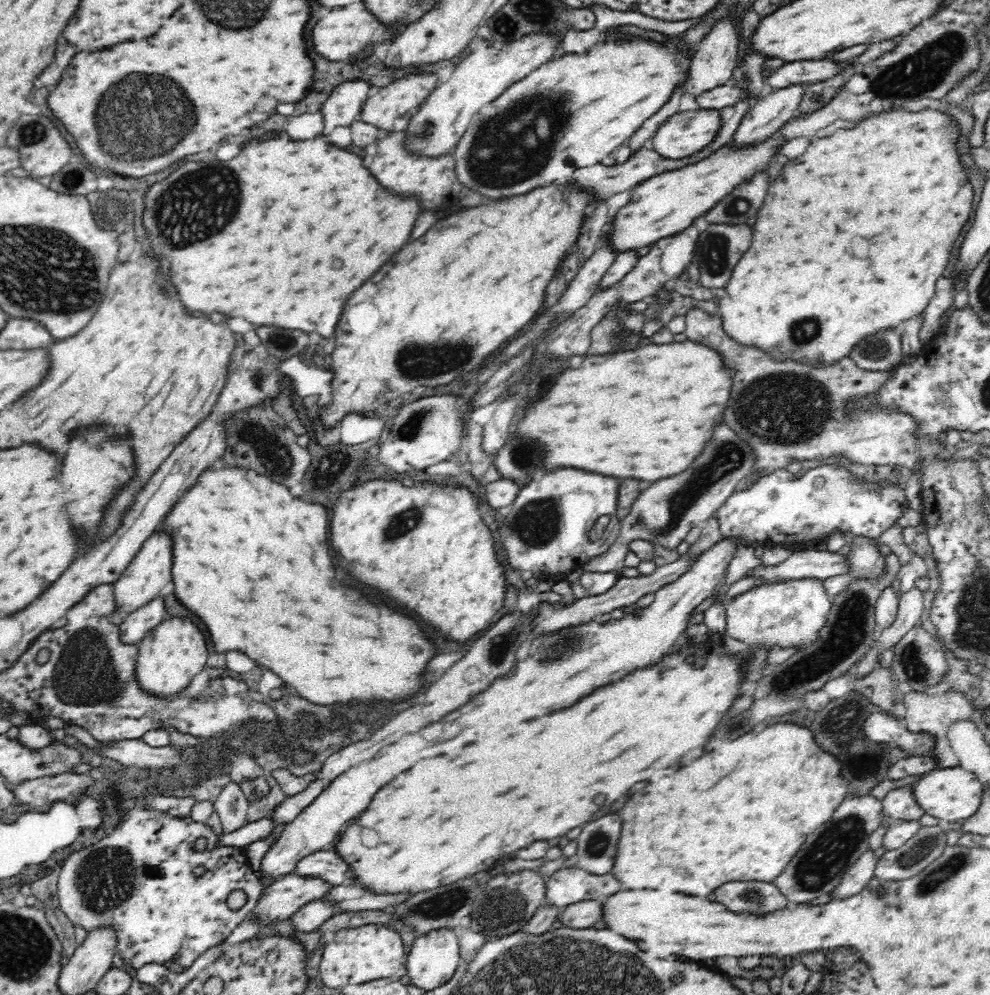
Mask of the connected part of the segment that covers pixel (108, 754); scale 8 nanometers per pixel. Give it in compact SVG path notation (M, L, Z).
M141 738L123 741L104 741L100 748L94 748L97 754L108 760L114 760L128 768L161 769L178 766L179 751L170 745L152 748Z

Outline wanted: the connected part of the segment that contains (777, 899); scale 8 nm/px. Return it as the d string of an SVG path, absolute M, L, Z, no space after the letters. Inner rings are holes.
M728 882L714 892L714 898L734 915L760 918L792 906L773 882Z

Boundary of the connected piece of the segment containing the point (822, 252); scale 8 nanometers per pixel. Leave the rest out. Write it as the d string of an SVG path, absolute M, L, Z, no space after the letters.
M924 110L924 112L914 112L914 114L890 114L890 116L884 116L884 118L874 118L874 120L866 120L862 124L858 124L856 128L852 130L836 130L830 138L815 138L812 139L808 150L806 150L802 156L790 159L781 168L781 171L774 177L774 180L770 182L770 190L768 190L768 196L762 204L762 208L758 210L758 216L756 216L756 222L752 226L752 242L750 242L750 248L742 254L742 258L736 262L734 270L732 270L732 278L728 280L726 286L724 286L724 298L713 301L714 312L720 317L722 321L722 330L736 343L742 347L752 346L752 349L758 349L764 351L766 355L776 359L778 362L794 362L803 363L804 365L810 365L812 367L834 367L838 365L844 358L851 356L851 351L856 348L858 342L862 342L864 338L876 335L881 331L890 331L903 325L905 321L913 318L917 314L921 314L928 307L929 302L934 296L934 290L936 290L936 279L942 277L942 272L946 270L948 262L950 262L950 249L952 248L952 242L960 236L958 232L962 230L962 225L970 218L970 212L972 212L972 184L968 182L968 176L962 172L962 166L958 160L958 154L956 153L956 127L950 128L950 122L944 118L944 114L940 114L940 110Z

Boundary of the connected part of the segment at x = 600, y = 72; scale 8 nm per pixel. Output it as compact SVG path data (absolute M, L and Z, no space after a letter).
M568 30L566 36L562 39L561 50L557 52L559 55L555 54L551 61L541 64L536 72L531 72L526 78L522 78L519 82L510 86L496 100L489 102L480 109L480 112L474 116L460 142L452 150L455 175L463 187L465 186L474 192L480 192L480 194L488 196L488 198L496 198L498 200L498 198L522 196L522 194L528 194L528 192L532 192L532 190L536 190L540 186L552 186L552 184L558 186L558 184L570 180L576 170L598 164L602 158L614 155L617 146L620 146L624 140L628 140L632 133L640 128L644 120L658 112L658 109L668 100L674 88L678 89L684 86L687 68L692 56L683 56L679 50L675 49L675 37L669 37L671 43L667 47L650 39L644 40L641 37L635 37L632 42L602 44L606 48L600 48L599 44L602 39L603 35L596 38L594 32L588 32L588 30Z

